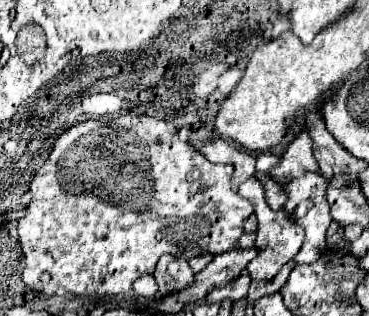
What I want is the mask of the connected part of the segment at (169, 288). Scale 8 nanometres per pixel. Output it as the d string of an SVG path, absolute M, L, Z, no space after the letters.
M164 254L154 270L154 278L160 286L160 294L170 294L170 292L178 292L178 288L190 286L194 280L194 272L190 270L184 258Z

